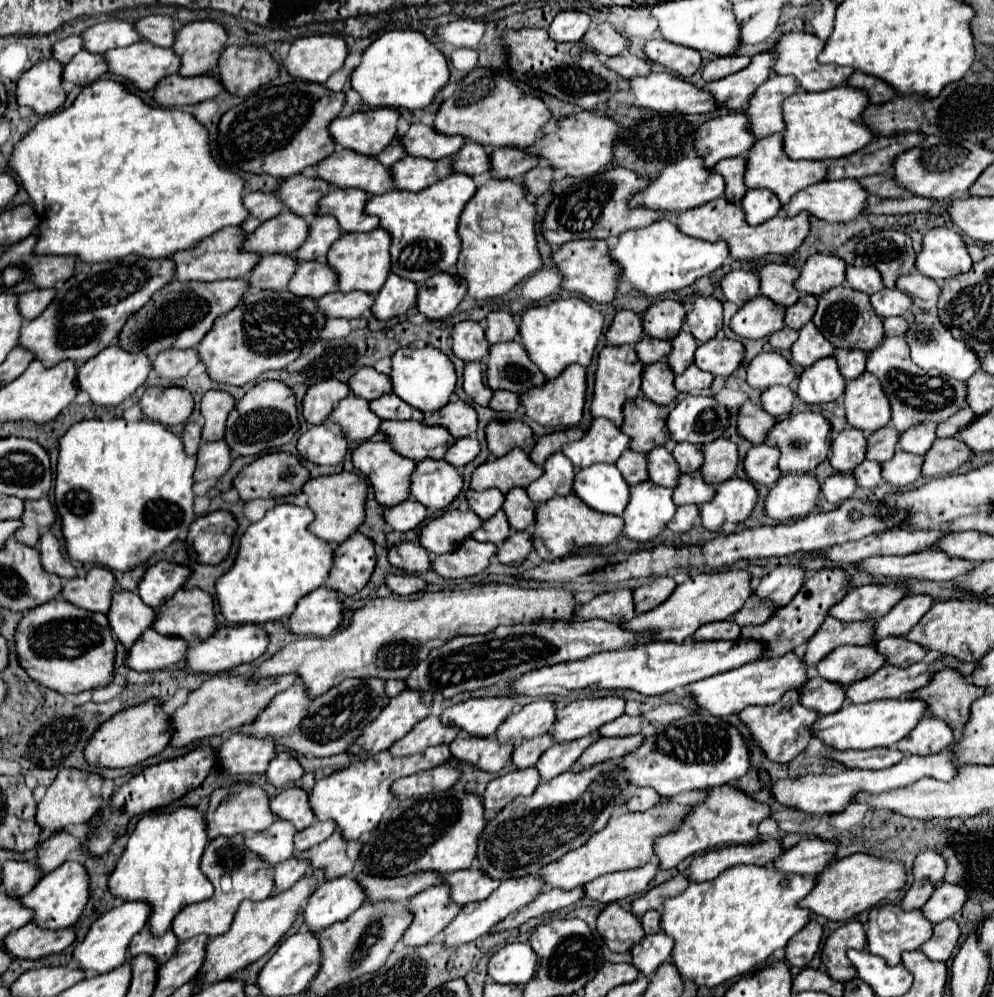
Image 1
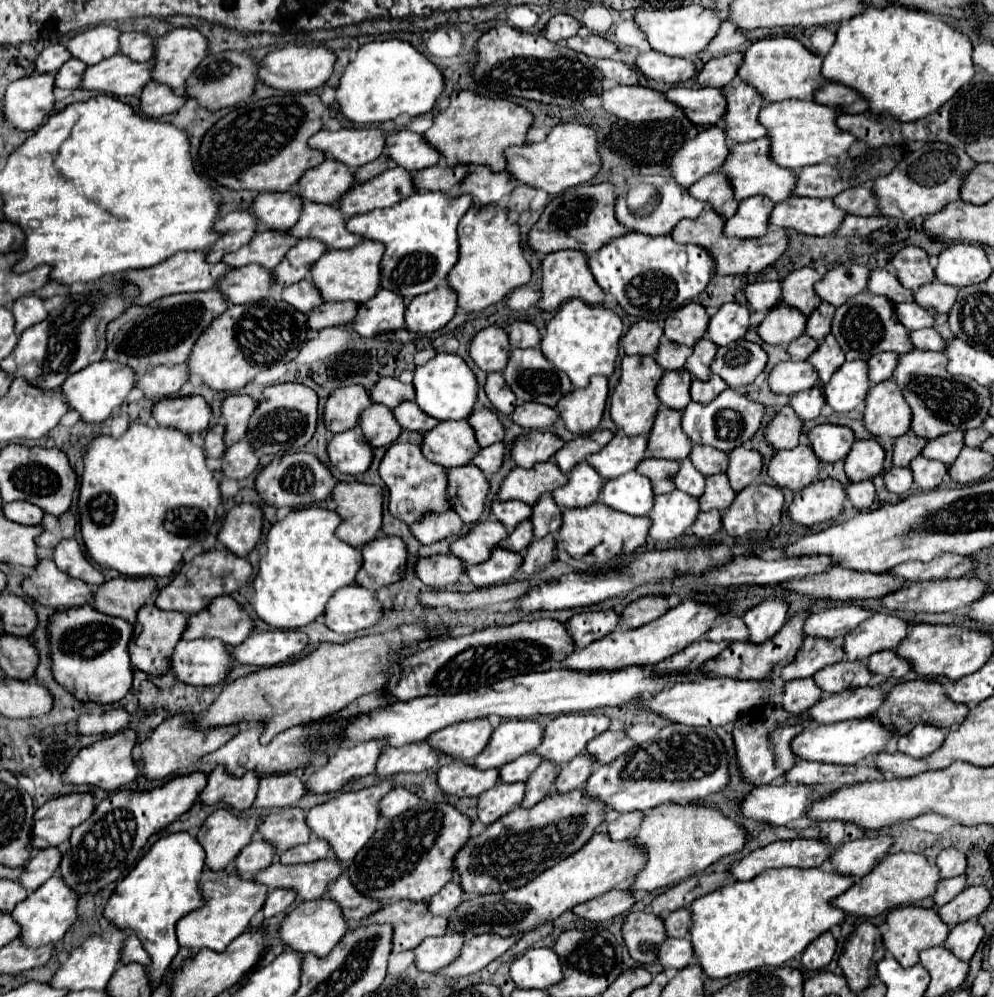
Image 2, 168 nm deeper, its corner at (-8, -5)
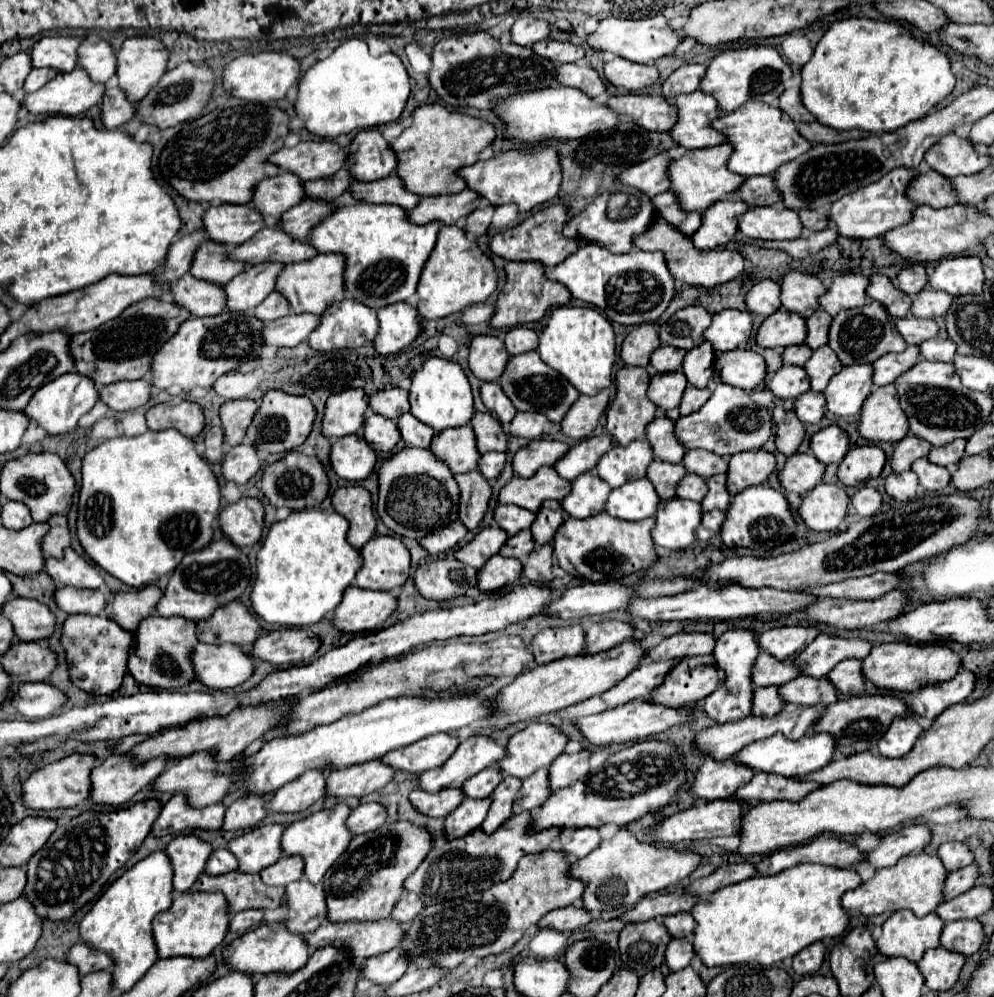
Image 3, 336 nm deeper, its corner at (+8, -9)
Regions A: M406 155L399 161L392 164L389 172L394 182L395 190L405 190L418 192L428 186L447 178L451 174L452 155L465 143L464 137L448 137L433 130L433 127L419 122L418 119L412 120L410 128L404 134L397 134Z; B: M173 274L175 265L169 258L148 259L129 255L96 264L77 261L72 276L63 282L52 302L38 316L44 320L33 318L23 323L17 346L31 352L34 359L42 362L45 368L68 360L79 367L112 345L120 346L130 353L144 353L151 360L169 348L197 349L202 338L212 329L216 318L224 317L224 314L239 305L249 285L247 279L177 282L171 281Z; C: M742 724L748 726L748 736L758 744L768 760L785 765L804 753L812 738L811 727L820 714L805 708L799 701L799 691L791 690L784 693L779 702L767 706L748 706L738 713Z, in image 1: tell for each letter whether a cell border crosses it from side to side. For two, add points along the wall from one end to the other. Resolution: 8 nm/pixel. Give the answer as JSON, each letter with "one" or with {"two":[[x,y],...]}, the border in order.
{"A":{"two":[[406,155],[425,157],[432,160],[447,156],[451,157]]},"B":{"two":[[171,282],[158,289],[123,324],[117,333],[117,344]]},"C":"one"}

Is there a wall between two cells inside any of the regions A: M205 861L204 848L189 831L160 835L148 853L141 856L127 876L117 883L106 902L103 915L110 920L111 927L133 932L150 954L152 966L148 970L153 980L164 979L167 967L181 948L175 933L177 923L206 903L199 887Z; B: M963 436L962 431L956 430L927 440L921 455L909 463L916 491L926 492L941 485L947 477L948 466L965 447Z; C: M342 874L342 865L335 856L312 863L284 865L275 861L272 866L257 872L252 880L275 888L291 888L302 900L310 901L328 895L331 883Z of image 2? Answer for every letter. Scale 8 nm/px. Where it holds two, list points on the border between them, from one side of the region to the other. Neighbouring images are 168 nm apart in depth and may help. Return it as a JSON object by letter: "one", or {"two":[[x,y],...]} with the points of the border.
{"A":"one","B":{"two":[[921,453],[925,458],[939,460],[947,466]]},"C":"one"}

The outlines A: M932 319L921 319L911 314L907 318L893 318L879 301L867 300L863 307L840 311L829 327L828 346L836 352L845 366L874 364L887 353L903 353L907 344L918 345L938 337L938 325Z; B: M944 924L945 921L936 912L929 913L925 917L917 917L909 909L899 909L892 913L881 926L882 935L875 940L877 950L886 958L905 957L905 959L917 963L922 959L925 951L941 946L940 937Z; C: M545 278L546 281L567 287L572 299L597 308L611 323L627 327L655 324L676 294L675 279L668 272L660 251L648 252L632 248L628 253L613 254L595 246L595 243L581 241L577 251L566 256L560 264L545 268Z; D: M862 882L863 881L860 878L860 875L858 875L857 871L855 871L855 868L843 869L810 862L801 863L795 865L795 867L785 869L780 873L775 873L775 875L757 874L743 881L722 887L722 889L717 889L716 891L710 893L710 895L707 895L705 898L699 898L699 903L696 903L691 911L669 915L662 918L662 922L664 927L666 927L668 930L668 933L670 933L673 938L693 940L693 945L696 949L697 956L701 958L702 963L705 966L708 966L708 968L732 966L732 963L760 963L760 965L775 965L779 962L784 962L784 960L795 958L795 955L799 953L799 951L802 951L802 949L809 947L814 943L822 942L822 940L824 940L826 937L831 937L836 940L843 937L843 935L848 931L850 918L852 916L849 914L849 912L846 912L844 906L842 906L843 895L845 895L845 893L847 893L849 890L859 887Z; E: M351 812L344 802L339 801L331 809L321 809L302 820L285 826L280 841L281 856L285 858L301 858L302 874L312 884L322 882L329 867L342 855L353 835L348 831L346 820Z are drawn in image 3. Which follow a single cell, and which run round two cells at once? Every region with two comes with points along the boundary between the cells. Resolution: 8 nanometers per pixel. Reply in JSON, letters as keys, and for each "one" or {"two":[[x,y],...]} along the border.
{"A":{"two":[[893,318],[892,323],[906,344]]},"B":"one","C":"one","D":{"two":[[689,911],[695,921],[693,939]]},"E":"one"}

